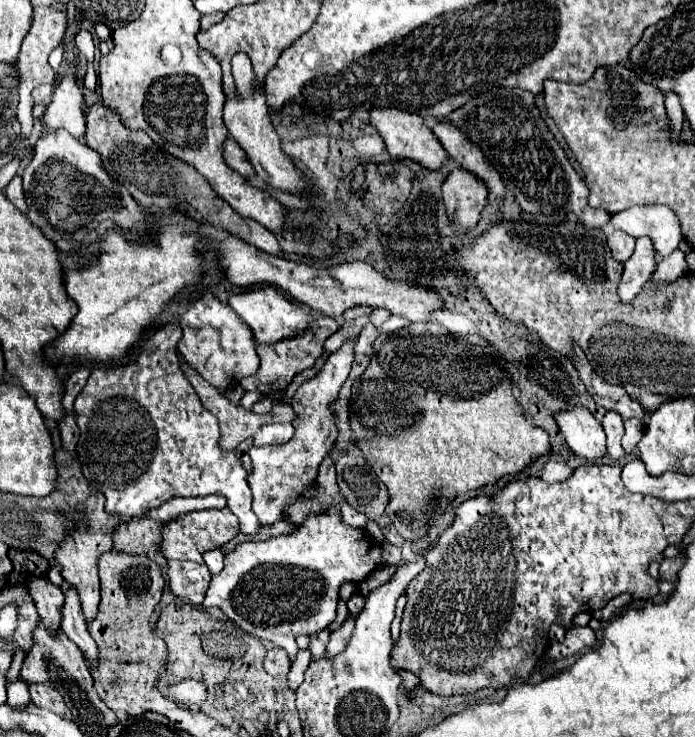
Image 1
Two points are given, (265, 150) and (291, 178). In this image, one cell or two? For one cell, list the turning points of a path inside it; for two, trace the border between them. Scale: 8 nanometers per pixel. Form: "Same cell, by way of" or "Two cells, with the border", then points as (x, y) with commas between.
Same cell, by way of (278, 173)

